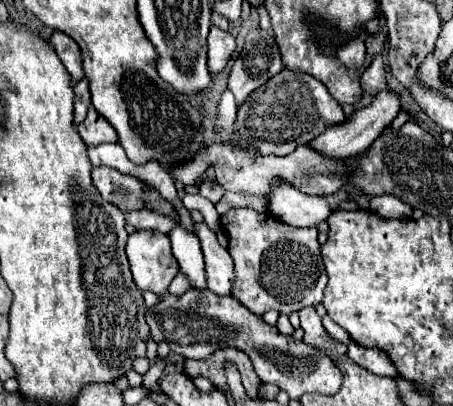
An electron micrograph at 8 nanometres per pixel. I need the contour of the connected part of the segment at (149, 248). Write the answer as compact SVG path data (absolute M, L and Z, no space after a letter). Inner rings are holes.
M136 230L128 236L126 256L138 290L166 296L170 282L178 274L168 236L158 230Z

